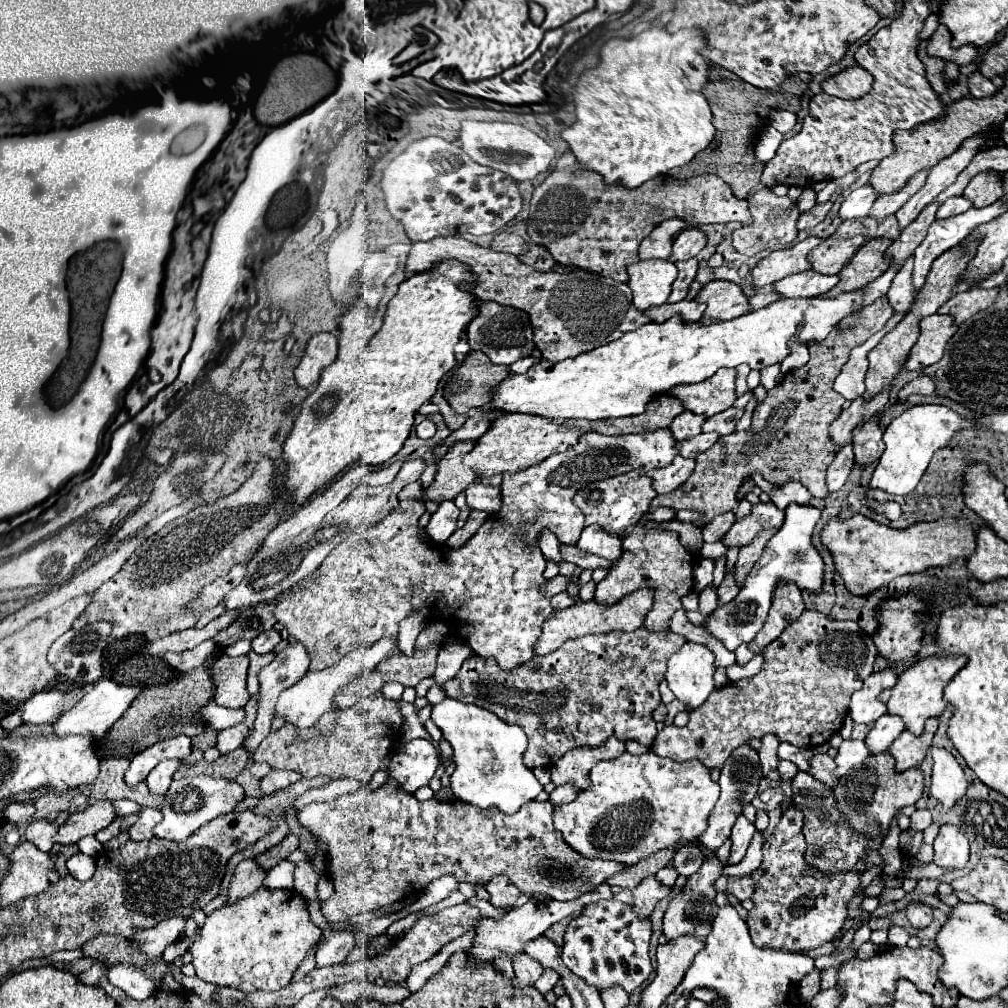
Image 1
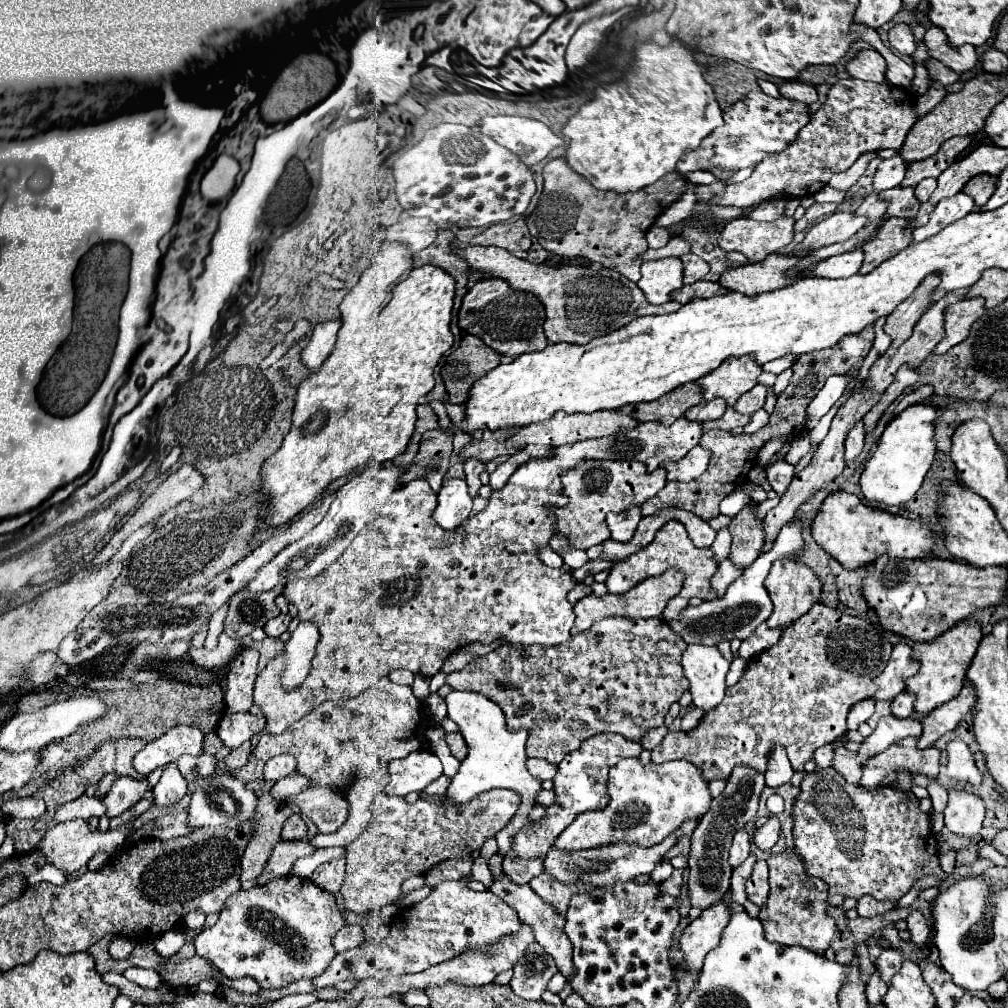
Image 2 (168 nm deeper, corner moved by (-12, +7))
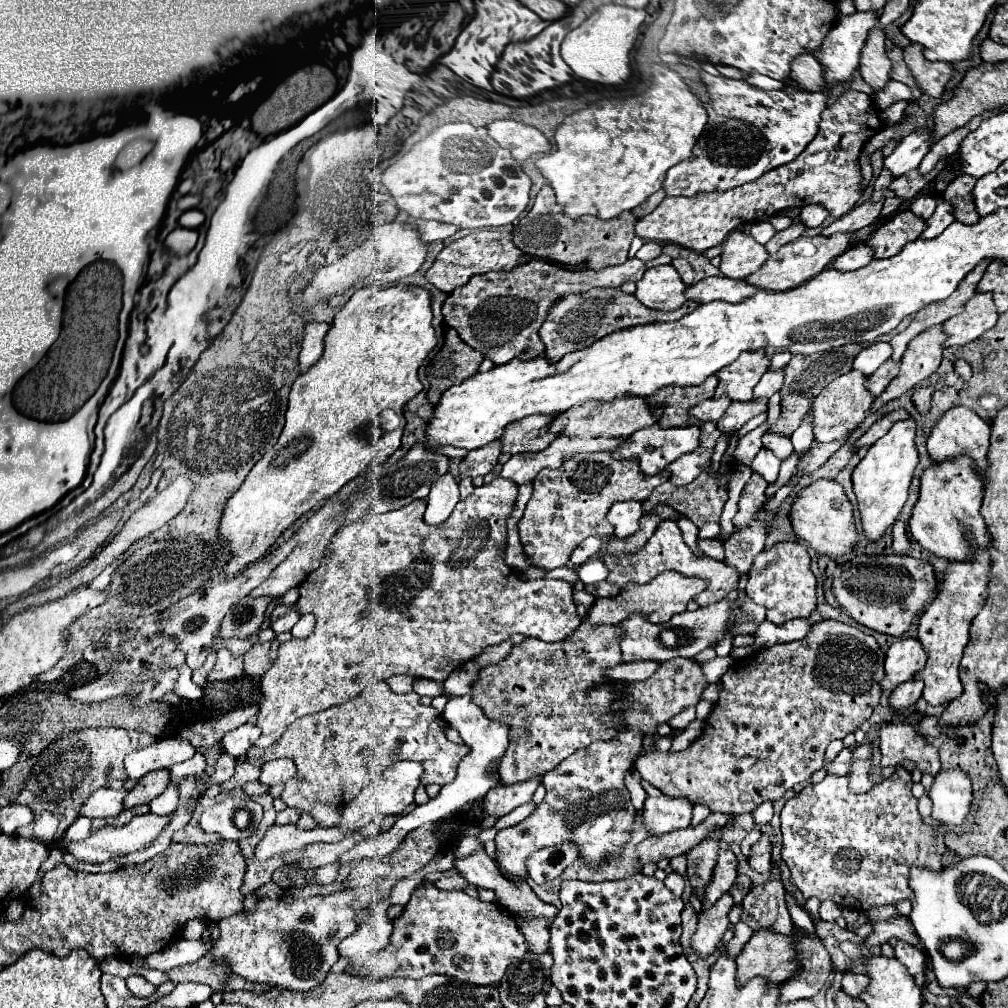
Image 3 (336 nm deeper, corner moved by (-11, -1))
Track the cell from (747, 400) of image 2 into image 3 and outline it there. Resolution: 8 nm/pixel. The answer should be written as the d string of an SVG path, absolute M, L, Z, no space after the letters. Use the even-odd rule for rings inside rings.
M784 370L766 372L754 388L754 398L772 398L782 388L782 380L784 380Z

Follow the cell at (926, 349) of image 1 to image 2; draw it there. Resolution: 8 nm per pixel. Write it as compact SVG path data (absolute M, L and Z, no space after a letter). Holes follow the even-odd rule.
M969 298L969 300L959 300L945 310L945 338L935 346L935 354L945 354L949 348L955 344L963 342L969 336L969 330L973 322L977 322L981 316L985 316L985 300L979 298Z

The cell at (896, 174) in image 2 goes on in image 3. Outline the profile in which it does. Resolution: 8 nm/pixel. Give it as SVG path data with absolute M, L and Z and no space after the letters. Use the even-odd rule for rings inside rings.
M930 128L918 130L916 134L906 136L896 150L884 158L884 168L890 170L892 178L904 176L910 170L916 170L920 166L920 160L930 150Z

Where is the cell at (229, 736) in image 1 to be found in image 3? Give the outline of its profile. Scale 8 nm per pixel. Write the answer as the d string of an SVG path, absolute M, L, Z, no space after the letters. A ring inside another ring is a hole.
M242 724L240 728L228 732L224 738L222 738L222 746L224 746L224 752L228 752L230 756L238 758L242 754L248 752L248 748L260 738L260 728L256 724Z

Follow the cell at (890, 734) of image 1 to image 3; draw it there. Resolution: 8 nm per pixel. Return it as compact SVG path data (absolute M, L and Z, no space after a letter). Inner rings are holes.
M908 680L904 684L900 684L900 688L896 688L896 692L890 694L890 708L900 712L900 710L906 710L910 706L916 704L916 700L920 698L922 694L922 684L920 680Z

